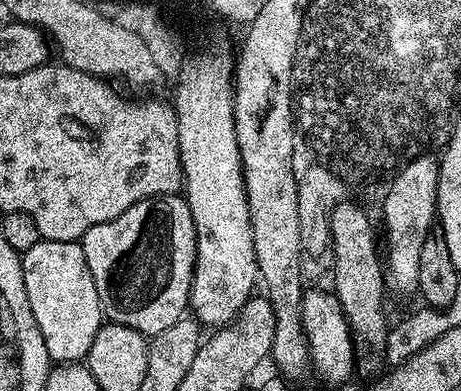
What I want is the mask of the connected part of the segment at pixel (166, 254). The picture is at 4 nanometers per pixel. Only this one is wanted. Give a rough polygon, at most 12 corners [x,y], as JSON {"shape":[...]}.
{"shape":[[185,197],[140,200],[80,241],[109,321],[153,336],[187,313]]}

